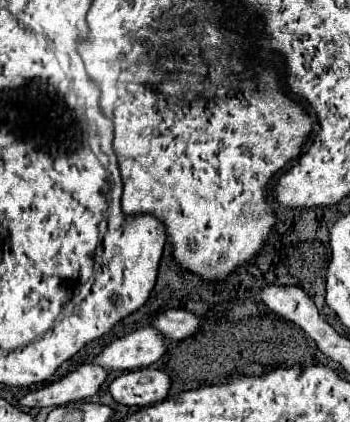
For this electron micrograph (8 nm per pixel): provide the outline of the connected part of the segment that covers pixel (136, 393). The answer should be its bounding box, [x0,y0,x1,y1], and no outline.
[109,368,171,406]

